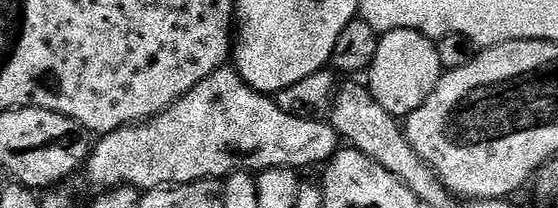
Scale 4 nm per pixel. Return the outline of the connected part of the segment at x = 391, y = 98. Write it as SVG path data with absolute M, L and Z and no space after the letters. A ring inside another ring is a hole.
M395 30L380 35L378 52L372 61L372 67L366 71L366 85L374 100L386 108L397 120L407 119L434 92L440 82L442 67L438 60L438 48L433 39L420 34L417 30Z

